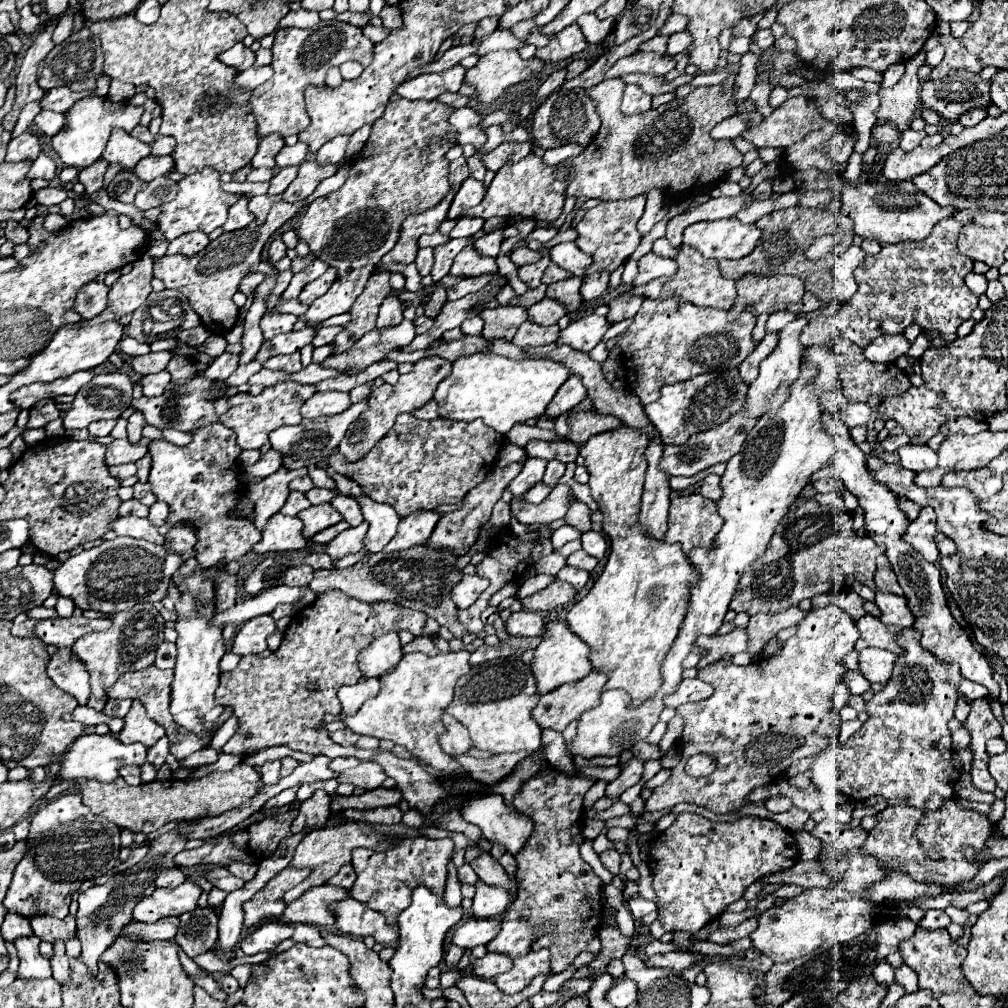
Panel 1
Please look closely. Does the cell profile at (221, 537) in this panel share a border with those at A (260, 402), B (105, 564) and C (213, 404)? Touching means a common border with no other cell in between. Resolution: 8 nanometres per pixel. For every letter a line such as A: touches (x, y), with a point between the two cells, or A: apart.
A: touches (233, 431)
B: touches (194, 532)
C: touches (205, 426)

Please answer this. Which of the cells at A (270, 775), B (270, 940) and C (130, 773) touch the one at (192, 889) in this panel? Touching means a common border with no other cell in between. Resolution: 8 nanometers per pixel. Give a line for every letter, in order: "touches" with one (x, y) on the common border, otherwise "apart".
A: apart
B: apart
C: apart

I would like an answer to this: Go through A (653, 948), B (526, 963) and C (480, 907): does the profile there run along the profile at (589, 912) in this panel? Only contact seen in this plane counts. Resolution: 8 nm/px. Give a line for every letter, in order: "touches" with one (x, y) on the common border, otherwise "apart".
A: apart
B: touches (550, 955)
C: touches (505, 910)

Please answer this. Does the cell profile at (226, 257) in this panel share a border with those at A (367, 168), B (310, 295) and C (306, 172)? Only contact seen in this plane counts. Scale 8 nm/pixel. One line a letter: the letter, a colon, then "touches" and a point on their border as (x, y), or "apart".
A: touches (334, 189)
B: apart
C: touches (311, 192)

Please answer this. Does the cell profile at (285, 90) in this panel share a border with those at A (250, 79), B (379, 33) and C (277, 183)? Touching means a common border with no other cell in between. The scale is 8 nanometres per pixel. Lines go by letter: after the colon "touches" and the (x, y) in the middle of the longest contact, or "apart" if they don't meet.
A: touches (267, 80)
B: touches (367, 37)
C: apart

